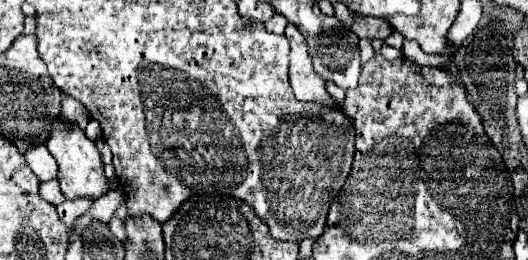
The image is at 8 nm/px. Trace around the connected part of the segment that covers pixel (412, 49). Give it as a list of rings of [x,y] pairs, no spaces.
[[[406,39],[403,42],[402,52],[405,59],[420,65],[420,67],[442,67],[450,62],[450,59],[425,53],[419,47],[418,43]]]

